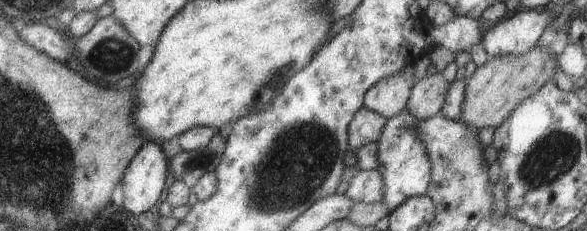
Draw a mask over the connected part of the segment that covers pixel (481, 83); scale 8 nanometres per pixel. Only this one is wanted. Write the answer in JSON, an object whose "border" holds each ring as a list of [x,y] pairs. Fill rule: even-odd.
{"border":[[[532,47],[532,51],[518,55],[518,57],[496,57],[480,65],[472,77],[466,79],[466,91],[464,101],[460,109],[460,117],[454,121],[466,123],[474,133],[480,133],[482,129],[496,129],[500,127],[510,113],[528,97],[532,97],[542,85],[552,79],[556,73],[558,57],[552,57],[546,49]]]}

